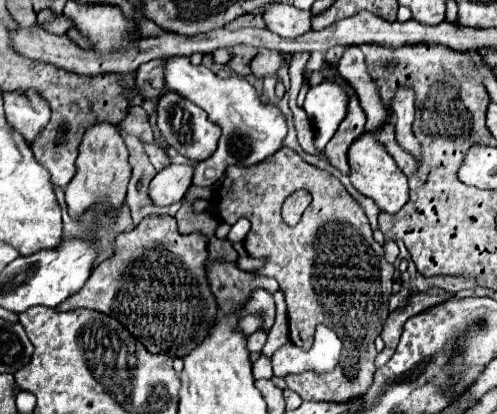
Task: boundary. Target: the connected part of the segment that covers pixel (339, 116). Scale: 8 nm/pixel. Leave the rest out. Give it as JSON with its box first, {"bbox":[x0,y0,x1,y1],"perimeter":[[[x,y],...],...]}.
{"bbox":[304,80,348,150],"perimeter":[[[322,80],[318,86],[310,86],[304,110],[316,126],[316,146],[318,150],[324,150],[340,122],[346,118],[348,94],[342,90],[340,84]]]}

